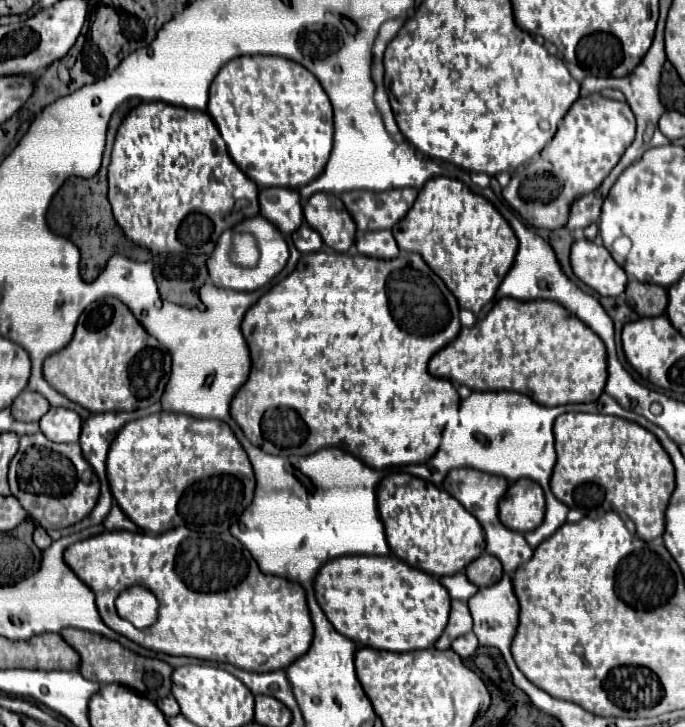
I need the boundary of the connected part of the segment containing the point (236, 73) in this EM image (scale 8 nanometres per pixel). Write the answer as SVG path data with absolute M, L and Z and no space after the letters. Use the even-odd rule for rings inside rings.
M248 55L228 61L210 85L208 113L226 141L230 157L258 187L300 189L316 179L328 163L334 137L330 99L318 79L290 59L276 55Z

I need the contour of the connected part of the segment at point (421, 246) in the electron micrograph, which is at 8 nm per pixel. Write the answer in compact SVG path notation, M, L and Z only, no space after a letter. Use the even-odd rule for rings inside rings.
M434 177L426 181L406 217L392 227L400 251L418 253L428 267L454 293L462 309L474 315L496 295L502 277L510 271L518 239L508 221L482 195L472 193L460 181Z

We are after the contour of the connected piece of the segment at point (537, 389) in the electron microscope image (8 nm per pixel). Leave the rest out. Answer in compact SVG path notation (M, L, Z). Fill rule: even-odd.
M512 297L498 299L488 315L476 321L474 327L462 327L458 337L432 357L428 371L434 377L466 385L468 389L516 389L518 393L528 393L528 397L540 401L540 405L596 401L604 391L608 375L604 343L592 329L588 329L588 325L578 321L576 315L568 313L556 301L518 301Z

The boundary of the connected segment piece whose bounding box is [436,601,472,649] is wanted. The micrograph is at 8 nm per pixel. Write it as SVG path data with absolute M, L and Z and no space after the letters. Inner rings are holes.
M452 601L452 613L450 613L448 625L446 625L444 633L440 635L440 639L436 641L436 647L448 649L456 637L460 637L468 631L472 631L472 617L470 617L468 605L462 601Z

